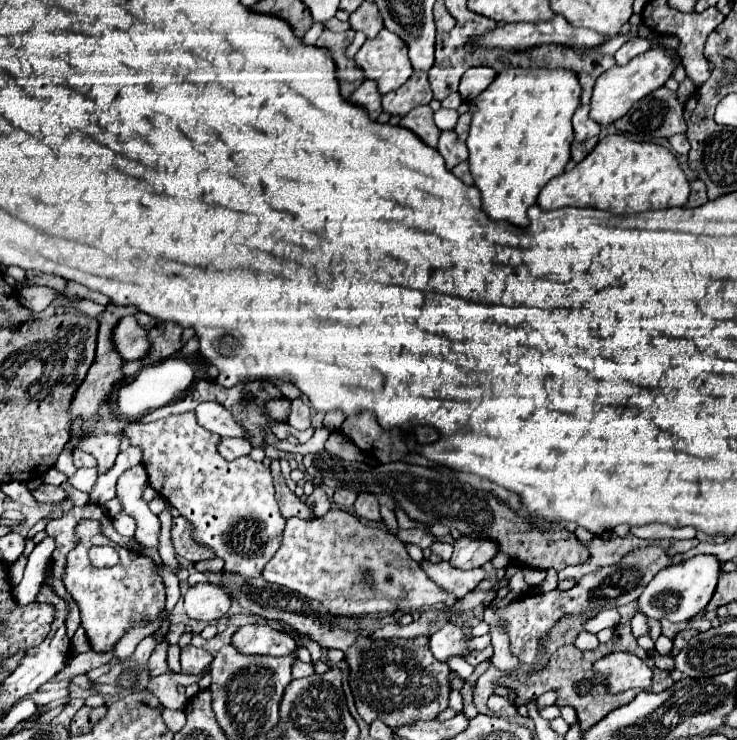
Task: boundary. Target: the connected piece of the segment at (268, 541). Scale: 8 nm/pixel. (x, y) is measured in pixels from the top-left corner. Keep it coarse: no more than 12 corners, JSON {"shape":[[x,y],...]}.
{"shape":[[194,411],[128,423],[150,487],[224,569],[260,577],[286,519]]}

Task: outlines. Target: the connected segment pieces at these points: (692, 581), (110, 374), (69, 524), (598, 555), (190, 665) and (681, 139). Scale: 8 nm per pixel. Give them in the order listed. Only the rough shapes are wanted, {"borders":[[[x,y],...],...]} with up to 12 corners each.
{"borders":[[[696,555],[658,571],[644,615],[674,623],[712,599],[720,561]],[[114,303],[98,315],[96,359],[74,393],[70,419],[82,437],[94,431],[100,403],[126,379],[114,351],[114,323],[136,307]],[[88,505],[72,507],[46,525],[56,539],[52,571],[62,579],[68,551],[78,543],[76,525]],[[610,531],[594,535],[586,549],[590,559],[564,567],[560,579],[580,579],[604,565],[620,561],[646,539]],[[186,645],[180,663],[182,673],[200,675],[210,667],[206,649]],[[686,135],[670,137],[670,147],[678,155],[690,151]]]}

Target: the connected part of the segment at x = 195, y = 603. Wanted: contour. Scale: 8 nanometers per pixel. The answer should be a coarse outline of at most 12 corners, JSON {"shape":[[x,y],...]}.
{"shape":[[198,583],[184,595],[188,617],[208,623],[232,601],[224,589]]}

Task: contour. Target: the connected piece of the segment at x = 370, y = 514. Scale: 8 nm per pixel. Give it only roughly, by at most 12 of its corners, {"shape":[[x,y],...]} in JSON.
{"shape":[[360,493],[352,509],[368,521],[382,521],[378,499]]}

